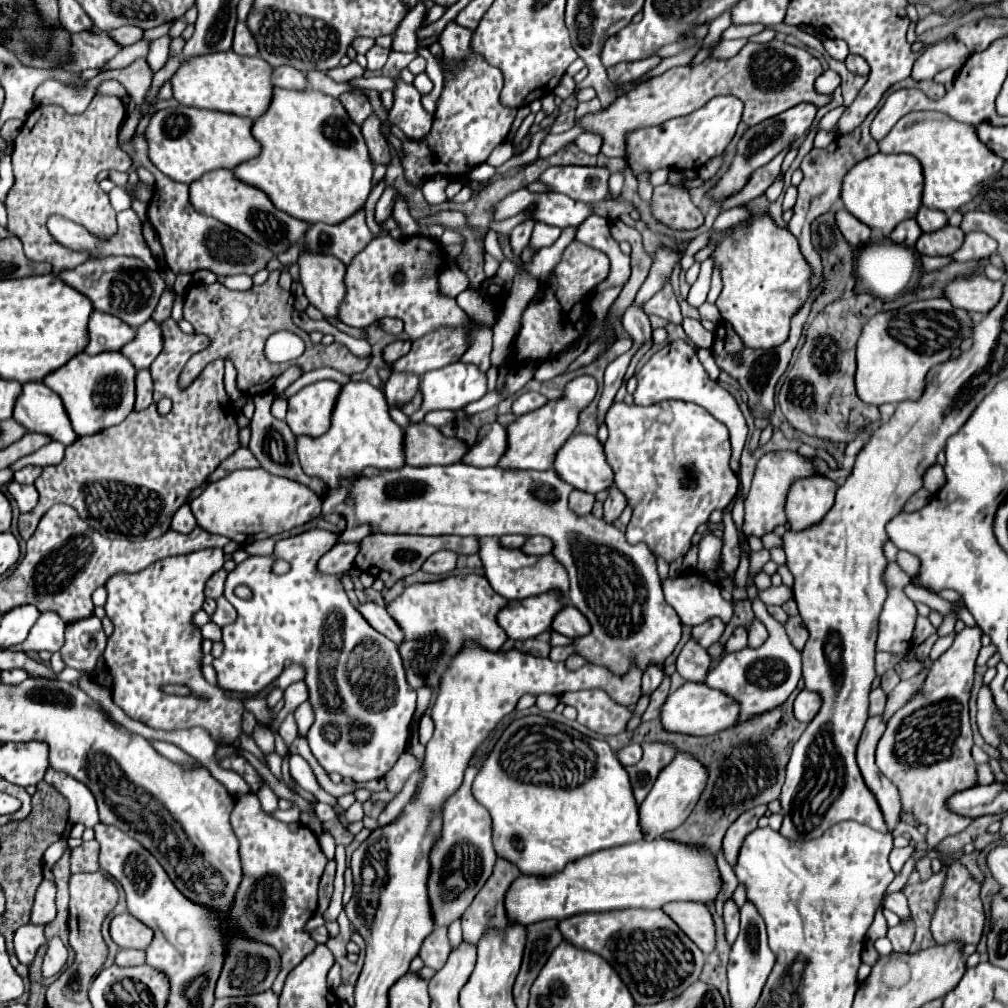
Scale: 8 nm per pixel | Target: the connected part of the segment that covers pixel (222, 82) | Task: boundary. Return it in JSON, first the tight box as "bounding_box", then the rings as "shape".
{"bounding_box":[171,50,273,120],"shape":[[[233,50],[209,54],[203,58],[193,58],[189,64],[183,62],[171,78],[173,98],[183,106],[231,112],[237,116],[247,116],[257,120],[273,100],[273,66],[263,62],[259,56],[239,56]]]}

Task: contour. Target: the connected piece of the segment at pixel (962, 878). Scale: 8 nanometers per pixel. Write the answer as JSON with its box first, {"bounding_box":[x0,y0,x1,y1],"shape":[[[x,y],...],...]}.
{"bounding_box":[931,864,985,944],"shape":[[[951,864],[947,872],[947,882],[939,900],[939,906],[933,914],[931,932],[937,944],[949,944],[949,942],[963,942],[963,944],[977,944],[985,926],[985,912],[983,904],[979,900],[979,888],[981,884],[973,880],[973,876],[959,864]]]}

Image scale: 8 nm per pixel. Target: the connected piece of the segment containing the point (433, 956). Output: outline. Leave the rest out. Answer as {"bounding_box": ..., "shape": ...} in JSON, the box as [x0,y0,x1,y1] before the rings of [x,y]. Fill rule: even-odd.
{"bounding_box":[419,926,451,970],"shape":[[[437,926],[425,938],[419,956],[425,962],[425,966],[439,970],[445,964],[449,952],[451,952],[451,946],[449,946],[449,938],[447,938],[447,926]]]}

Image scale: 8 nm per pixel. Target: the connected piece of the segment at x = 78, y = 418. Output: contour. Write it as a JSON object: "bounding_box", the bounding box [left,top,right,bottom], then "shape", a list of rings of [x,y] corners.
{"bounding_box":[43,352,135,436],"shape":[[[81,352],[43,382],[61,396],[77,436],[95,434],[123,422],[135,404],[135,368],[121,352],[103,352],[99,356]]]}

